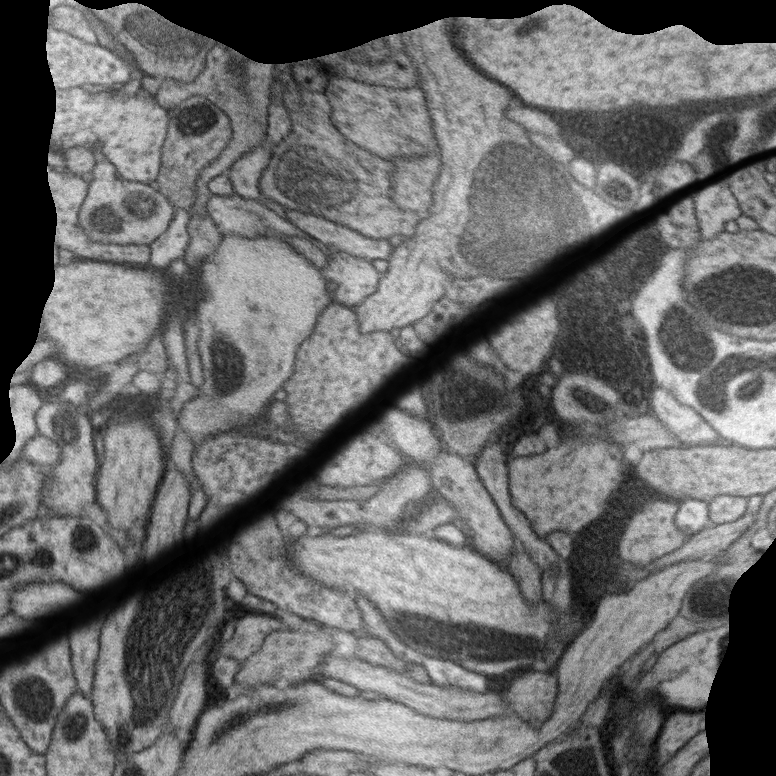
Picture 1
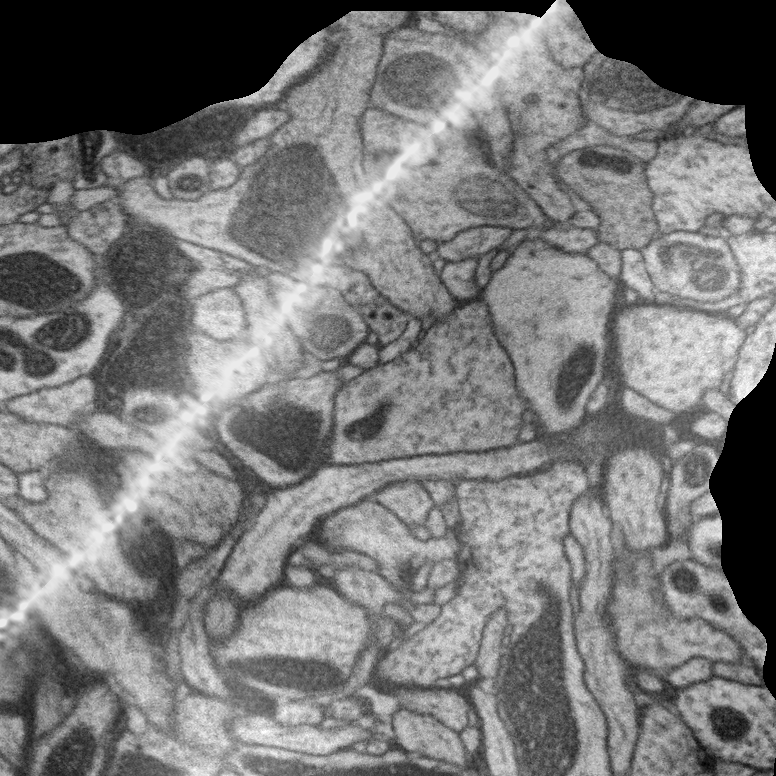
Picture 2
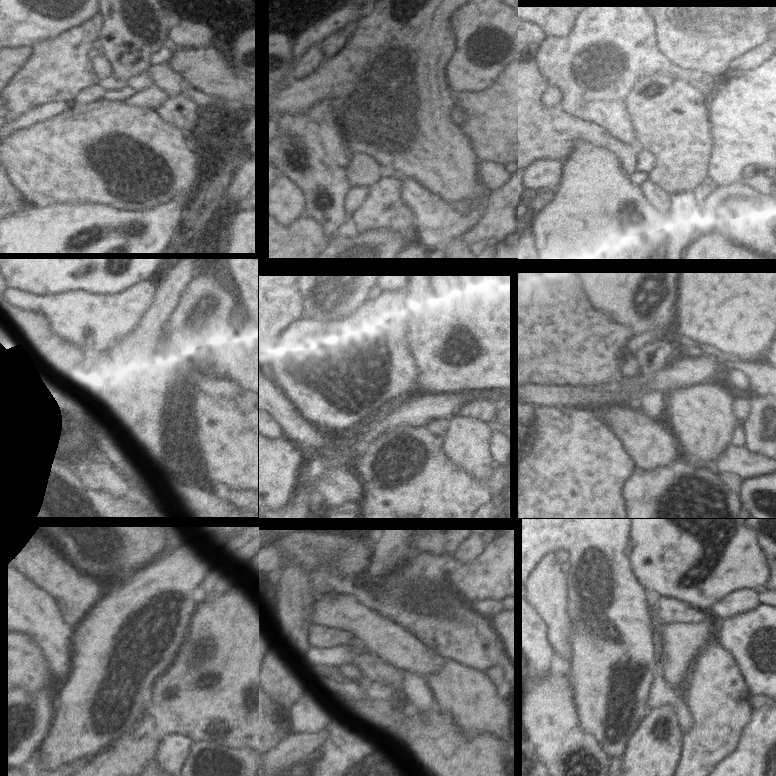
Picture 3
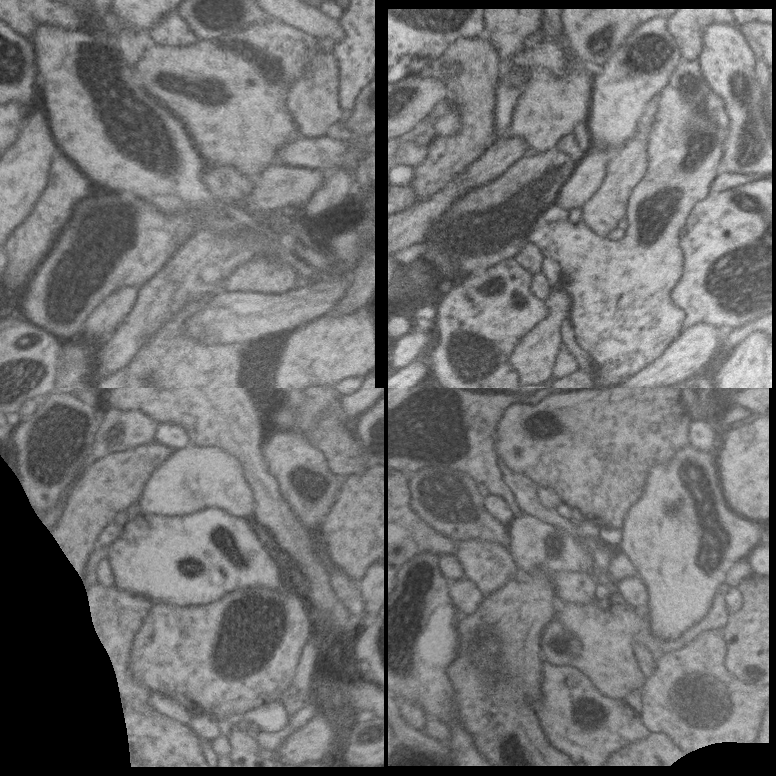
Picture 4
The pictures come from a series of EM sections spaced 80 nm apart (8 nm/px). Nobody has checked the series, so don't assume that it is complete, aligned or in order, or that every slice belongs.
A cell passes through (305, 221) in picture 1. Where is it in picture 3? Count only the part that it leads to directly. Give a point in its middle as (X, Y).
(545, 174)

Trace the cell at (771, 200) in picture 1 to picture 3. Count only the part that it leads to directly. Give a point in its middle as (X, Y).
(59, 70)

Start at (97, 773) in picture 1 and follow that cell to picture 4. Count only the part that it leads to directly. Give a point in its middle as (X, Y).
(726, 61)

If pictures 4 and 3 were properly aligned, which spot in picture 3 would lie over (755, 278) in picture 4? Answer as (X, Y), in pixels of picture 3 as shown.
(696, 508)

